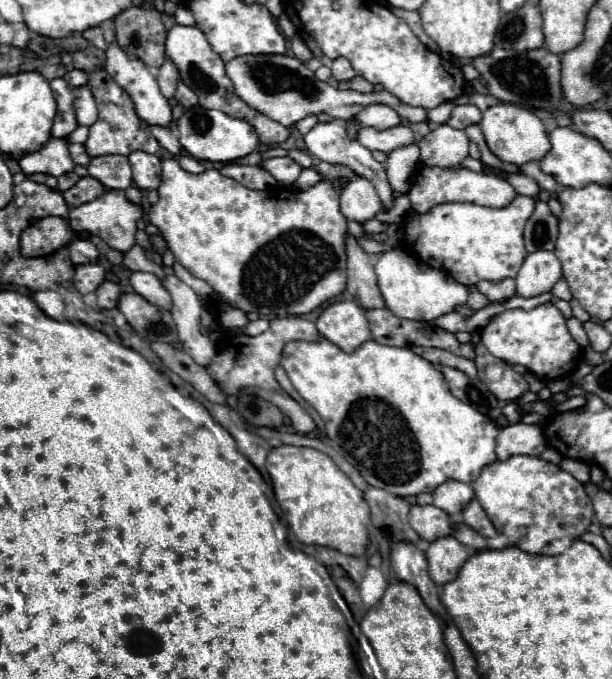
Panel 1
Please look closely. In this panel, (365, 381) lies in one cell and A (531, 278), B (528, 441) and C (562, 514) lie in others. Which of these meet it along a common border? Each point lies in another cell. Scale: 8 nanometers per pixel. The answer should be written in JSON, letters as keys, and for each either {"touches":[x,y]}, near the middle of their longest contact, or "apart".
{"A":"apart","B":{"touches":[494,444]},"C":{"touches":[482,471]}}

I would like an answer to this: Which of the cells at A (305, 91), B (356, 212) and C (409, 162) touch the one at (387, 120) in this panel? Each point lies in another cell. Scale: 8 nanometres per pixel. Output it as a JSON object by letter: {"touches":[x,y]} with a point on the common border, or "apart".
{"A":{"touches":[381,103]},"B":"apart","C":"apart"}

